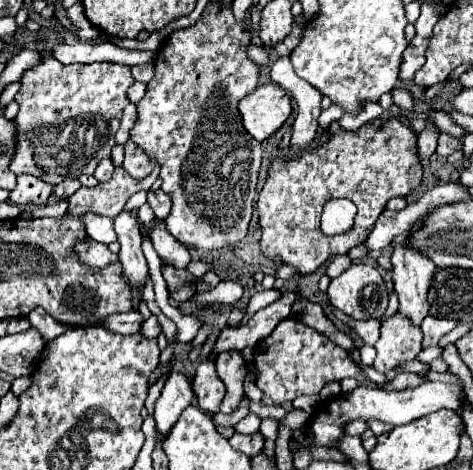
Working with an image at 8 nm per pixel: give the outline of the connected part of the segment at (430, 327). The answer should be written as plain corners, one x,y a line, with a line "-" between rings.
426,316
422,322
422,332
424,332
424,340
422,346
438,346
440,338
444,334
448,334
452,328
456,326
454,320
442,320
442,318
434,318
434,316

